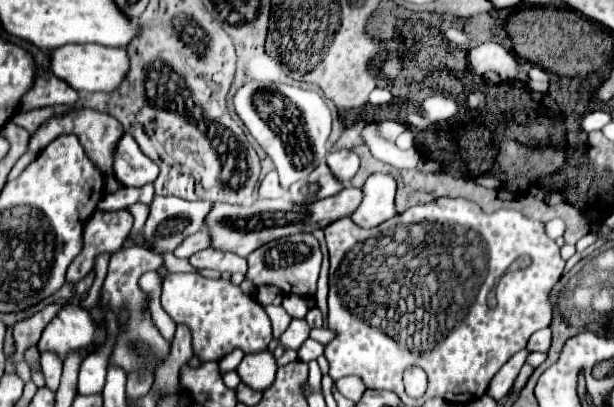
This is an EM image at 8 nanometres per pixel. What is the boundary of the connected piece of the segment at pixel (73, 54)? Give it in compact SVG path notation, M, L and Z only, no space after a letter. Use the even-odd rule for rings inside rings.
M61 45L49 51L49 61L53 75L77 91L109 91L119 85L121 77L125 77L125 69L129 69L125 49L105 45Z

